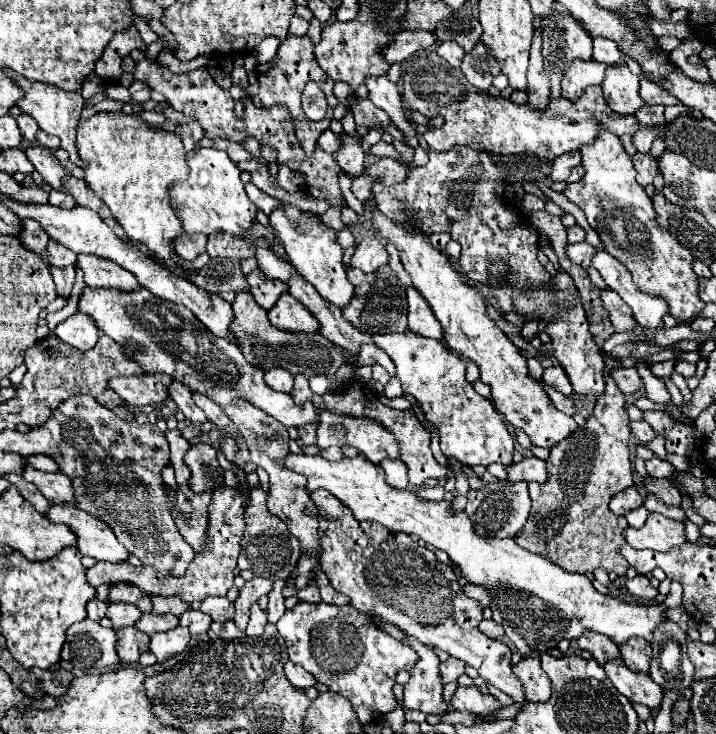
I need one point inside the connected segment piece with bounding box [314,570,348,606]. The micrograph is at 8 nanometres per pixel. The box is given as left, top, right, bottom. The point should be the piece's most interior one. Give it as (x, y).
(327, 593)

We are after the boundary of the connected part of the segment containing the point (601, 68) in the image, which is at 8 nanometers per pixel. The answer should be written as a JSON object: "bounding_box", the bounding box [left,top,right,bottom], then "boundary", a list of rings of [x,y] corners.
{"bounding_box":[562,58,608,100],"boundary":[[[576,58],[562,78],[562,96],[568,100],[578,100],[580,94],[588,86],[602,84],[606,68],[608,68],[608,64],[596,62],[594,58],[592,60],[578,60]]]}

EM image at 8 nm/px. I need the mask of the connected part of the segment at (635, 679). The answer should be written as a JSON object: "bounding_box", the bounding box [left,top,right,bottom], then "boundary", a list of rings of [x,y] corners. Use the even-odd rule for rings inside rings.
{"bounding_box":[604,662,664,710],"boundary":[[[624,662],[606,664],[604,670],[606,670],[606,676],[612,680],[612,684],[618,688],[618,692],[622,692],[630,702],[648,706],[650,710],[660,708],[664,692],[650,676],[640,676],[624,668]]]}

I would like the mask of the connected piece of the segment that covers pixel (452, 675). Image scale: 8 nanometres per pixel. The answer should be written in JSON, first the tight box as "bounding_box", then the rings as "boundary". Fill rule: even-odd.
{"bounding_box":[440,658,466,682],"boundary":[[[448,658],[446,662],[442,662],[442,664],[440,664],[440,672],[442,672],[444,682],[458,680],[458,676],[464,674],[464,668],[466,668],[464,662],[460,662],[460,664],[450,664],[450,658]]]}

